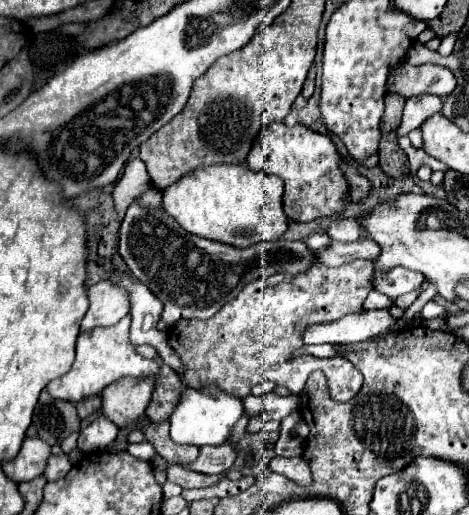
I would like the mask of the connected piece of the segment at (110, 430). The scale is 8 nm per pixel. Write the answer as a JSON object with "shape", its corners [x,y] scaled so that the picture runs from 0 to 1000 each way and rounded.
{"shape":[[[209,808],[171,839],[166,870],[179,882],[226,874],[247,854],[247,843],[252,843],[252,831],[222,808]]]}

